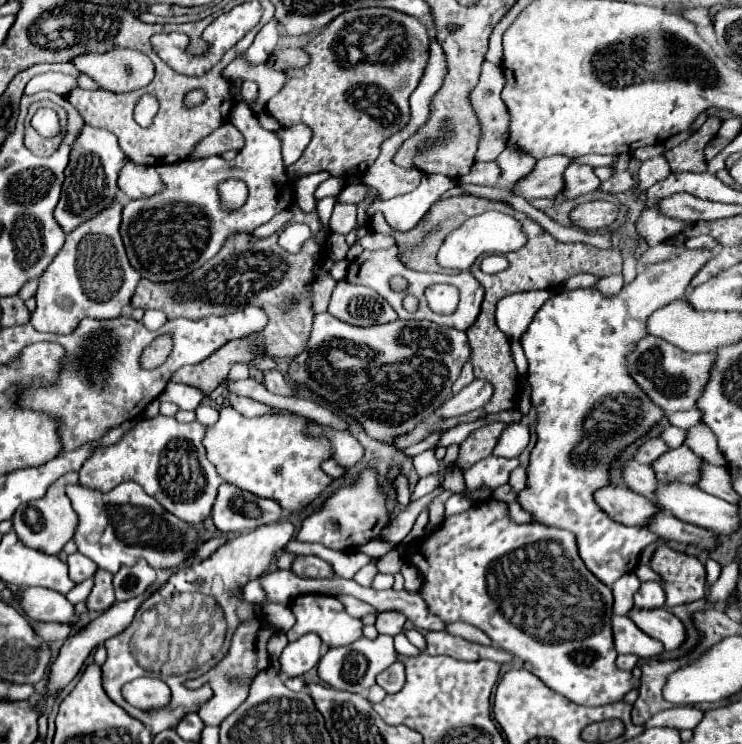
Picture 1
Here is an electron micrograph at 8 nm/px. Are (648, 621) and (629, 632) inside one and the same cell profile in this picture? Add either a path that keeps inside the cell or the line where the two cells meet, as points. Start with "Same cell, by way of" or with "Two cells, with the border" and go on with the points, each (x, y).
Two cells, with the border (629, 615), (640, 630), (643, 630), (648, 636), (659, 640), (664, 645), (665, 650)

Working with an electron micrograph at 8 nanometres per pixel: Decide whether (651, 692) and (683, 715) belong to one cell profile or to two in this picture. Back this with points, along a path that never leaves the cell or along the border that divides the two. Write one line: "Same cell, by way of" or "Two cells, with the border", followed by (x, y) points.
Two cells, with the border (644, 727), (646, 725), (646, 722), (652, 719), (652, 716), (655, 716), (656, 714), (663, 712), (664, 710), (670, 709), (672, 706)

